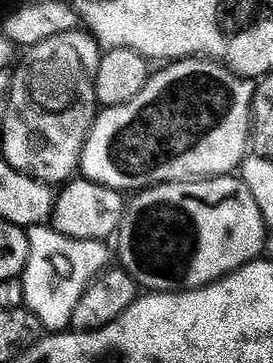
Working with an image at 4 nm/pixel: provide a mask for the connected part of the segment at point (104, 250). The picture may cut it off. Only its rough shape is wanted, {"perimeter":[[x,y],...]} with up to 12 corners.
{"perimeter":[[32,226],[20,276],[42,330],[68,330],[104,241]]}

